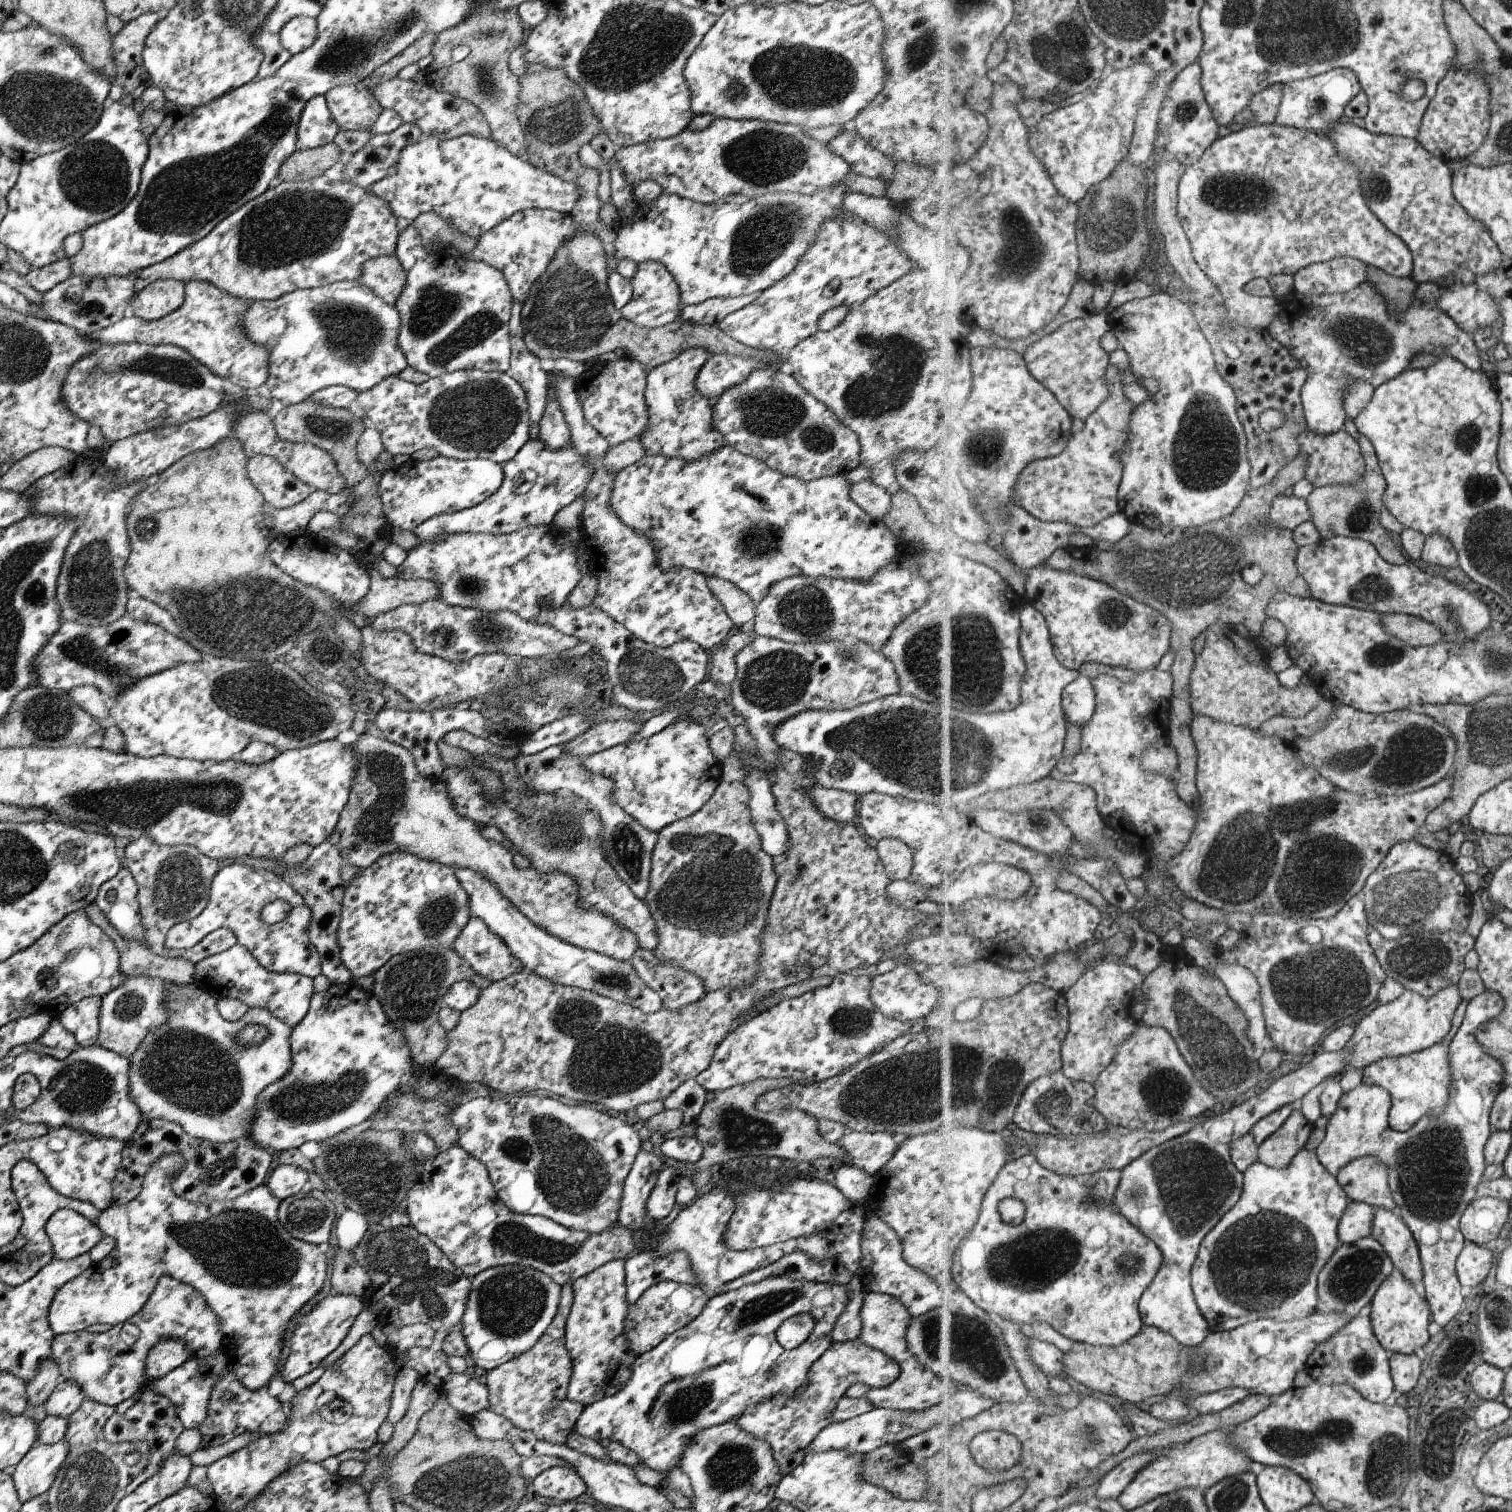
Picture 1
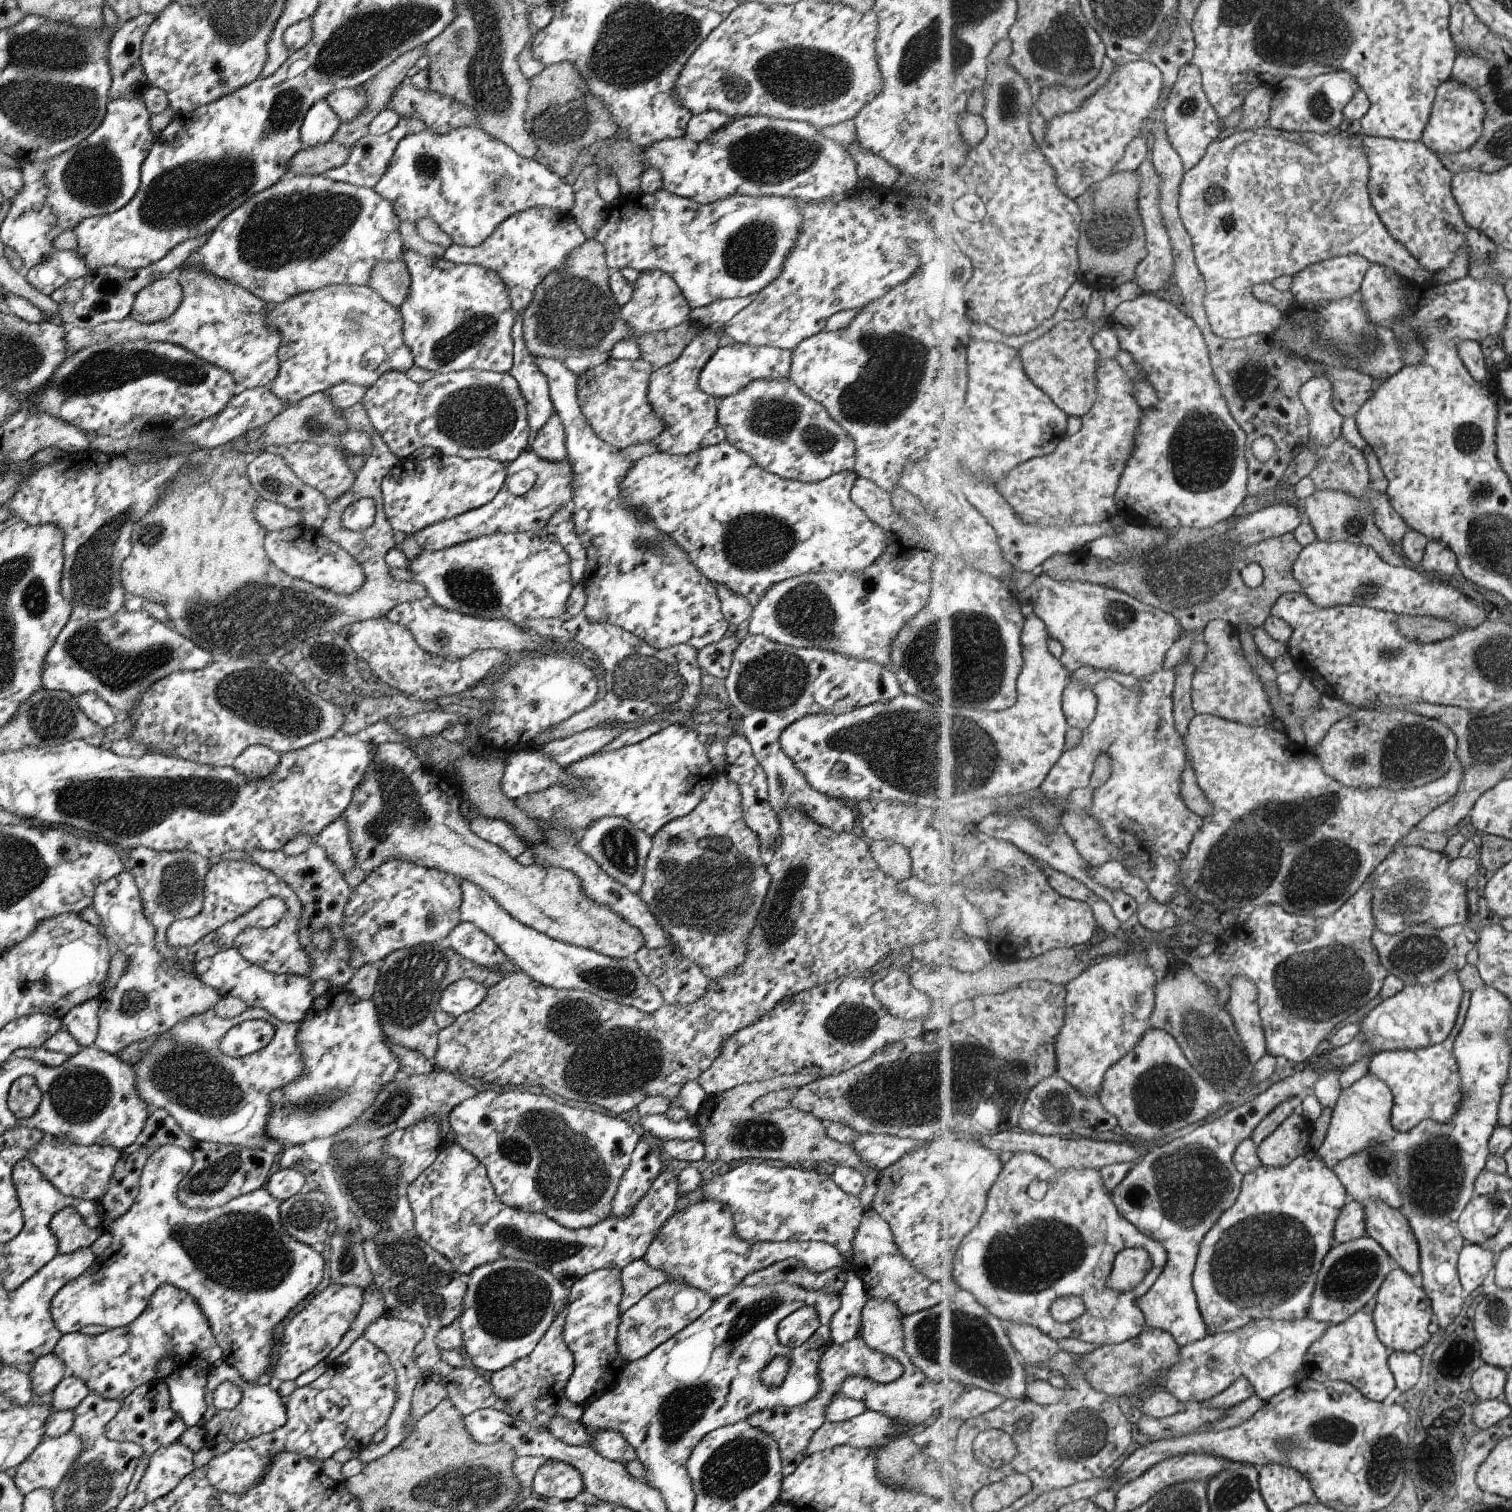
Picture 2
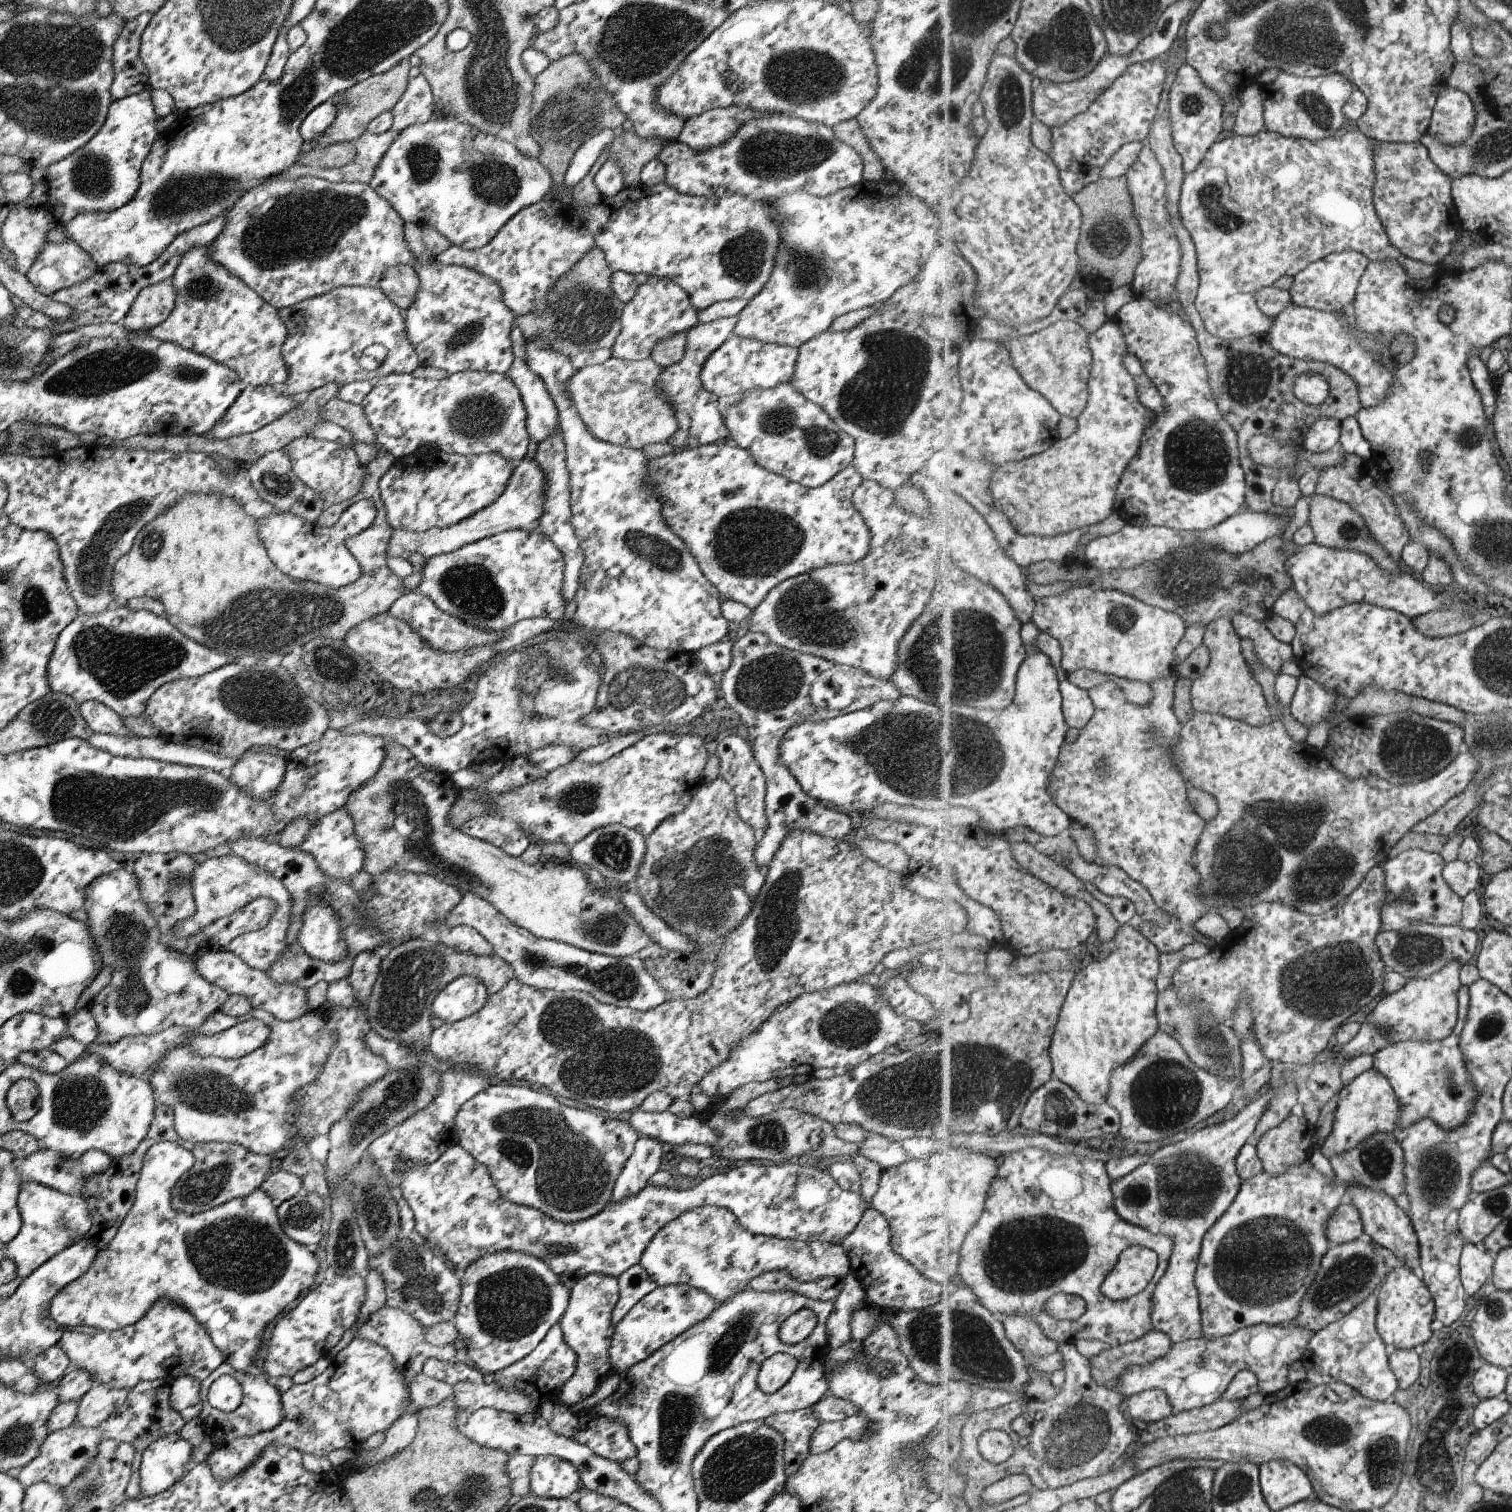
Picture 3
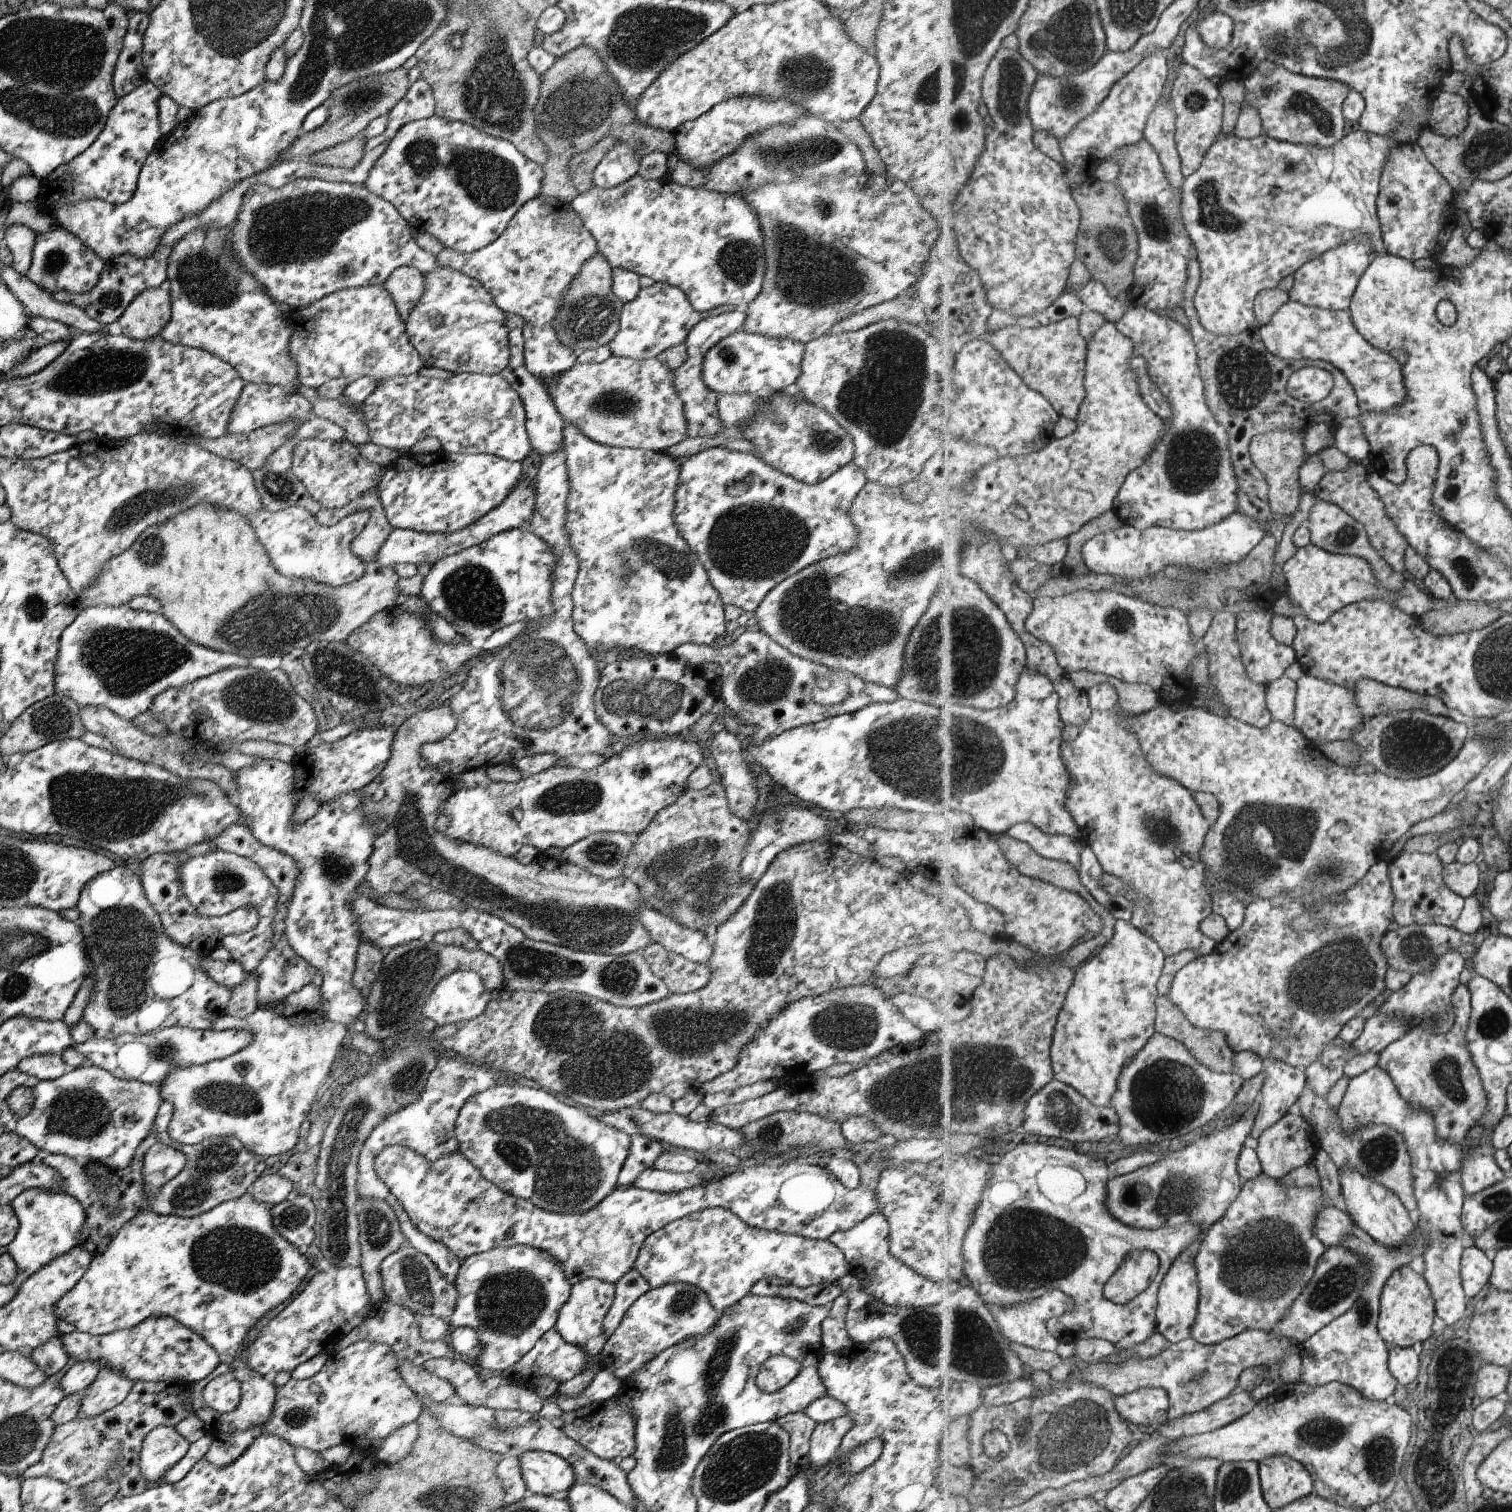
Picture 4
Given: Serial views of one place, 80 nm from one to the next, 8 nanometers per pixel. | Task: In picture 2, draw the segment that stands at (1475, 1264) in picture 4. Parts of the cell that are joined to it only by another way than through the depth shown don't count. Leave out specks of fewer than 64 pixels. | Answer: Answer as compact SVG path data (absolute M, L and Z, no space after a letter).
M1467 1242L1461 1251L1458 1265L1460 1279L1465 1290L1471 1292L1477 1286L1481 1286L1495 1265L1495 1254L1491 1247Z

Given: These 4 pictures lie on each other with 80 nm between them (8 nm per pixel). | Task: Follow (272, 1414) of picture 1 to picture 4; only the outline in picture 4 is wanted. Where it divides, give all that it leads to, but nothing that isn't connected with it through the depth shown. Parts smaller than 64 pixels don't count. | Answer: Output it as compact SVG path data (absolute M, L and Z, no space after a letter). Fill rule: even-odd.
M219 1363L203 1380L194 1382L191 1385L191 1414L197 1416L199 1420L202 1420L203 1430L205 1432L224 1432L227 1434L243 1432L247 1428L262 1425L270 1417L274 1405L275 1393L276 1387L273 1383L268 1382L254 1370L247 1368L247 1366L243 1366L242 1368L229 1368L229 1365ZM221 1373L231 1373L240 1384L240 1401L231 1412L225 1414L211 1412L209 1407L203 1405L201 1396L202 1388L207 1382Z

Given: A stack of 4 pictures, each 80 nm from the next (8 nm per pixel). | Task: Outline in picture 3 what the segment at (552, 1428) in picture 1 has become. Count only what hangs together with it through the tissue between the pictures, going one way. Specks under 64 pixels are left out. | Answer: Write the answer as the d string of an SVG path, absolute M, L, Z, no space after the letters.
M558 1322L545 1333L539 1344L526 1354L521 1360L506 1366L494 1373L494 1381L504 1391L513 1391L525 1395L535 1404L546 1402L559 1402L558 1394L561 1386L573 1374L576 1367L577 1357L562 1339L562 1332Z

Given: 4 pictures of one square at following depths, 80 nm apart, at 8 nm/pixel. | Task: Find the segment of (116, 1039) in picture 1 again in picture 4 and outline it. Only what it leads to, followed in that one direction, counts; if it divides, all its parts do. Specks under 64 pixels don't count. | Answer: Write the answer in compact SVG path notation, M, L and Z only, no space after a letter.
M123 863L88 880L81 887L75 907L77 926L83 933L85 954L90 960L89 978L96 980L81 1020L93 1029L95 1038L105 1039L125 1033L142 1035L170 1026L207 1030L216 1018L225 1015L230 988L218 985L201 970L200 955L173 942L163 932L159 916L147 902L140 878L131 863Z

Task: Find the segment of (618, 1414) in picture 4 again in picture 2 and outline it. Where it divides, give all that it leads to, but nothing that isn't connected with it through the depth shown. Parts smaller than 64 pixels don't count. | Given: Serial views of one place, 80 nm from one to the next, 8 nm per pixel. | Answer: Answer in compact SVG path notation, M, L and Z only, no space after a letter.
M603 1430L590 1434L589 1446L603 1458L627 1464L636 1458L635 1449L629 1446L625 1439L615 1431Z

